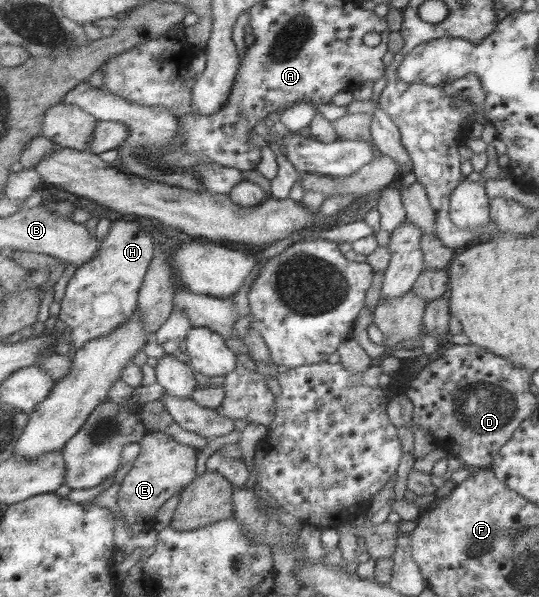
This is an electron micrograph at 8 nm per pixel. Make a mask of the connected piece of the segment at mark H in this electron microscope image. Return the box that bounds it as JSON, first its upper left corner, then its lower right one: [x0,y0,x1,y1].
[60,219,157,350]

